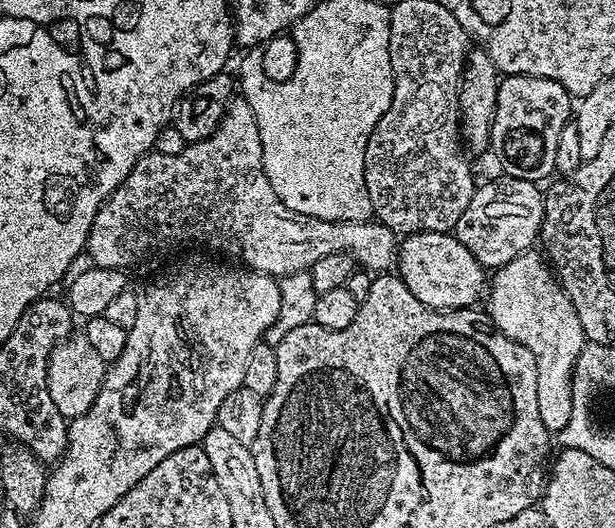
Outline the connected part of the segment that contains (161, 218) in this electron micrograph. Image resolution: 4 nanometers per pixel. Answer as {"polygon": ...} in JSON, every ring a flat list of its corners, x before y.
{"polygon":[[235,97,231,99,228,109,220,121,220,125,210,137,204,137,202,141,196,141,195,143,188,143,186,144,186,148,180,153,172,153,171,155,168,153,160,153,152,149,147,155,142,155,140,161,136,161,136,165,128,173,126,180,103,201,102,207,96,213,96,217,90,226,90,232,86,238,84,251,87,256,90,254,89,262,95,267,130,269,133,263,140,262,149,251,154,251,157,247,170,247,173,243,178,247,207,247,210,251,219,251,220,254,227,255,227,257,222,256,227,260,239,259,239,261,242,262,239,264,245,265,251,271,263,271,265,275,283,277,282,275,294,275,297,271,302,271,302,273,309,272,310,267,316,265,316,261,320,261,320,257,341,255,343,253,348,253,359,268,365,269,371,273,386,273,395,266,398,258,399,242,399,236,395,235,392,229,388,229,383,223,377,221,329,223,323,219,313,219,312,217,301,215,292,209,288,209,288,205,284,205,284,201,280,201,280,197,276,197,276,189,272,189,272,185,268,181,268,177,262,168,260,129,256,125,256,117,254,116,252,105,248,105,248,101,245,97]]}

